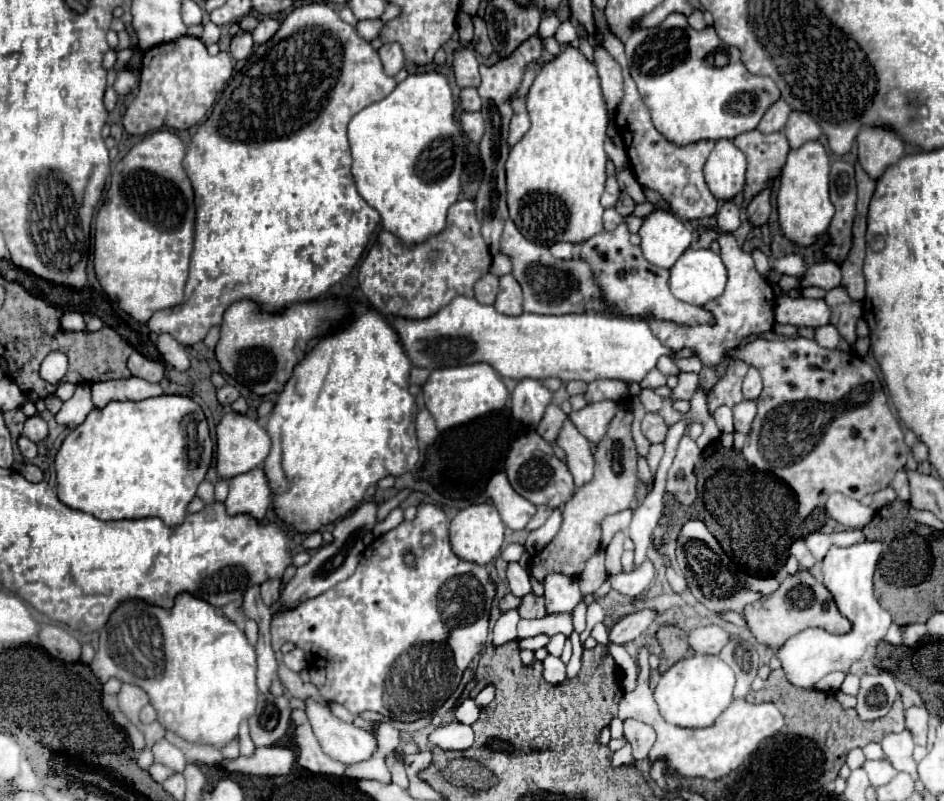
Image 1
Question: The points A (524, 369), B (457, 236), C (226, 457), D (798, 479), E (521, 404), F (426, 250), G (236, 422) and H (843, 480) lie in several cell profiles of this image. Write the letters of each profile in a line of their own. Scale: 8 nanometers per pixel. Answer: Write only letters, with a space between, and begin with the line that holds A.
A
B F
C G
D H
E

